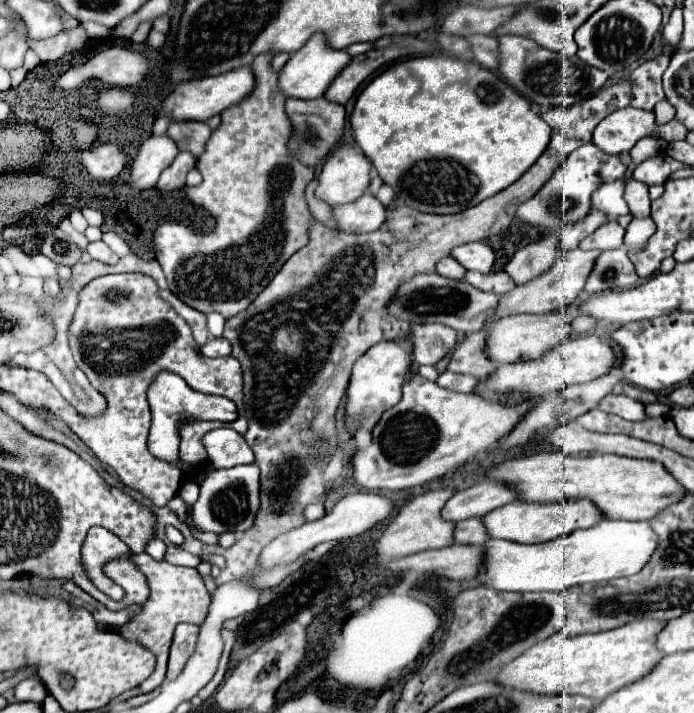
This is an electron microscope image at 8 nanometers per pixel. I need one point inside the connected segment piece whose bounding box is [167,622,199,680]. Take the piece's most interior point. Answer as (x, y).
(185, 635)

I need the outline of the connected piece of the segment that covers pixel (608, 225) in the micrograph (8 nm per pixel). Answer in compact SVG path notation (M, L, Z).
M605 222L591 236L587 236L579 248L581 250L613 250L623 246L625 230L617 222Z

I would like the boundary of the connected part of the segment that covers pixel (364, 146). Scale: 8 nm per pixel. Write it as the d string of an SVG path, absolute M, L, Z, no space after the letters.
M415 56L415 58L409 58L409 60L397 62L397 64L389 66L385 72L381 72L359 94L359 98L355 102L355 108L353 108L353 114L351 114L351 130L353 130L357 146L371 160L371 164L375 166L381 180L387 186L393 188L397 198L401 198L407 206L411 206L419 212L429 212L429 214L457 214L457 212L463 212L463 210L467 210L475 204L487 200L489 196L495 196L497 192L505 190L517 178L521 178L523 172L527 172L535 164L535 160L543 154L543 150L547 148L547 144L551 140L549 124L545 120L541 120L541 116L533 114L529 100L523 98L521 94L517 94L495 72L491 72L487 68L481 68L477 62L465 62L465 60L447 58L447 56Z

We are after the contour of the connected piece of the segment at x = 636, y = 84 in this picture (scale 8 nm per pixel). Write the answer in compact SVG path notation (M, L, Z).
M659 56L657 60L649 60L641 64L629 80L633 82L633 102L631 106L643 108L643 110L653 110L653 106L659 100L665 100L663 88L661 88L661 74L665 72L669 64L669 56Z

